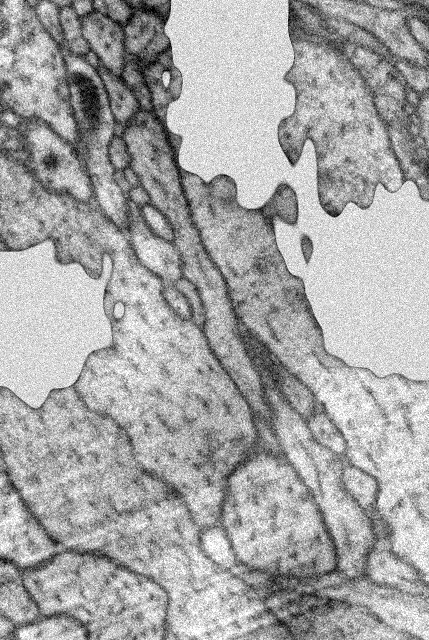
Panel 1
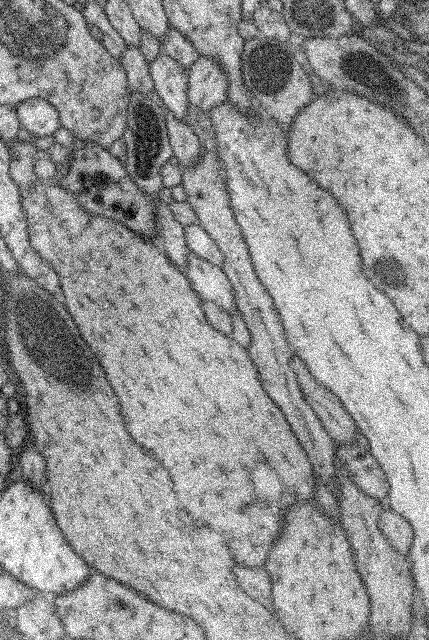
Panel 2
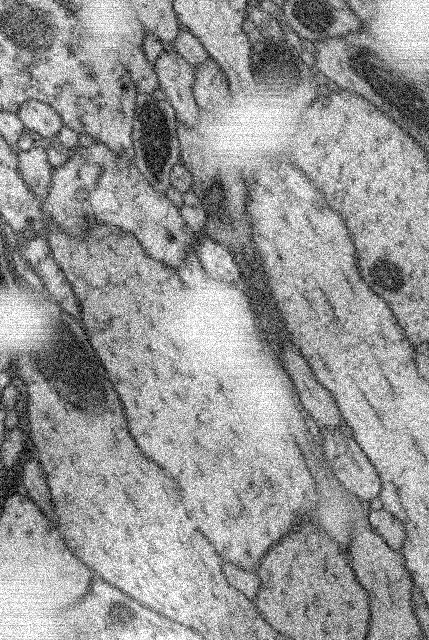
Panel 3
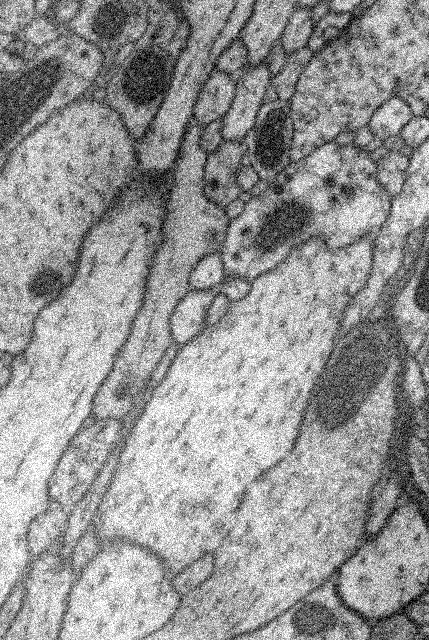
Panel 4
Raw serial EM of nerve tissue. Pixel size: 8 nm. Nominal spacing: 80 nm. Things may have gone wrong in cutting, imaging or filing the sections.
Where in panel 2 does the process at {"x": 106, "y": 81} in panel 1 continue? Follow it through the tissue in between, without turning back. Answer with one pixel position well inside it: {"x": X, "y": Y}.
{"x": 186, "y": 148}

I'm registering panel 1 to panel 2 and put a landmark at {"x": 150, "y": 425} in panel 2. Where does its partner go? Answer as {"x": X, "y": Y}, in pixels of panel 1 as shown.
{"x": 109, "y": 400}

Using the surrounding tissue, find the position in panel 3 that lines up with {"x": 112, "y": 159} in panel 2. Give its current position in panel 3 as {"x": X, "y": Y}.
{"x": 120, "y": 161}

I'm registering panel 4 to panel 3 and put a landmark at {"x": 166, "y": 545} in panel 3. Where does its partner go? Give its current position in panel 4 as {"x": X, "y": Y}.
{"x": 262, "y": 545}

